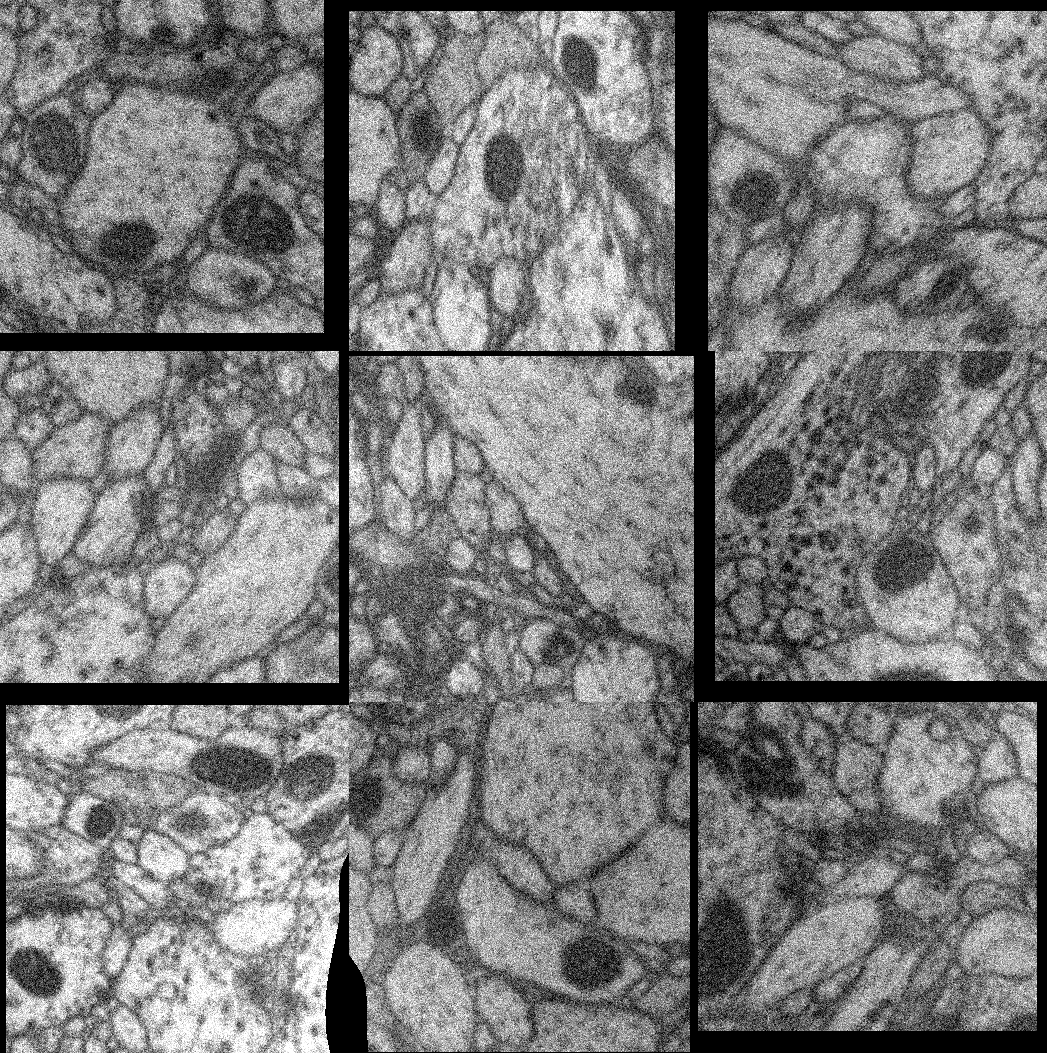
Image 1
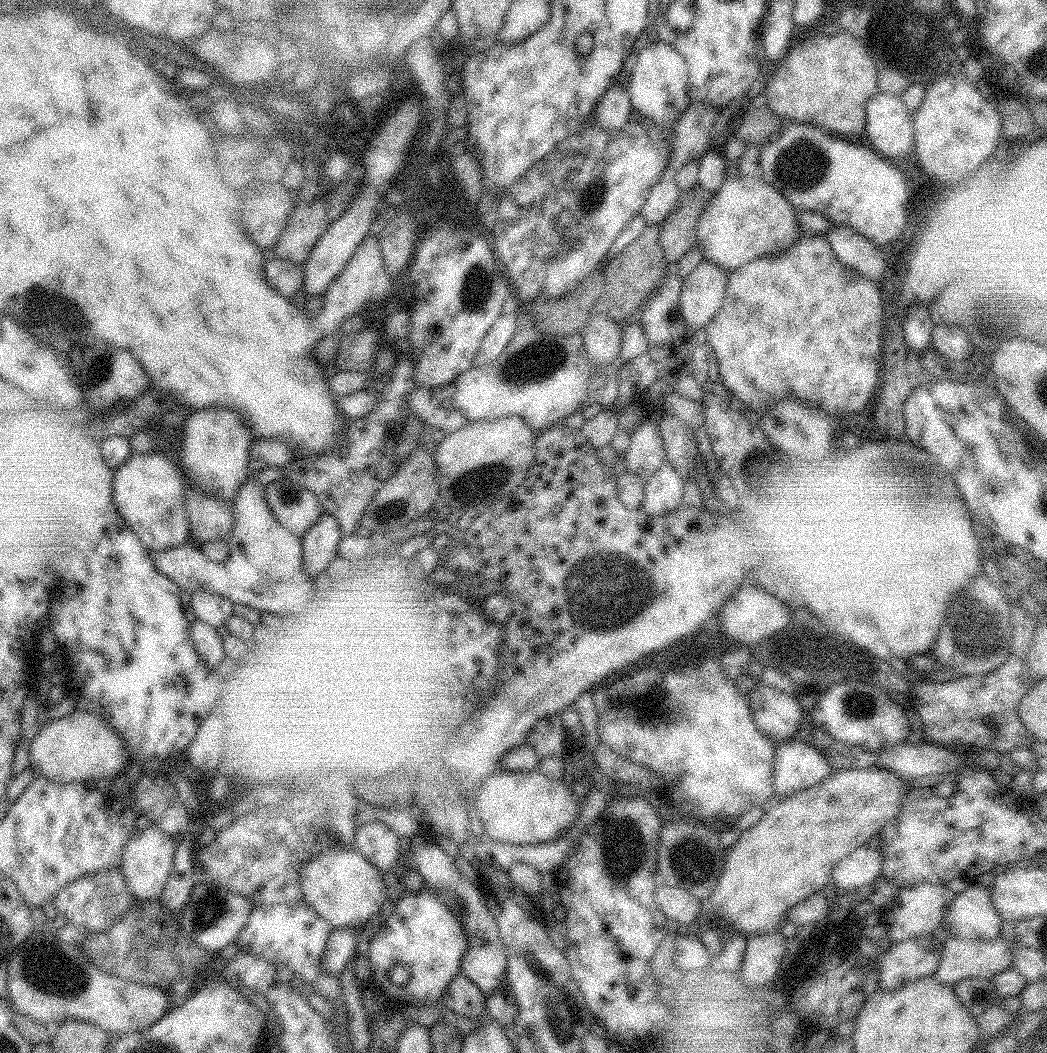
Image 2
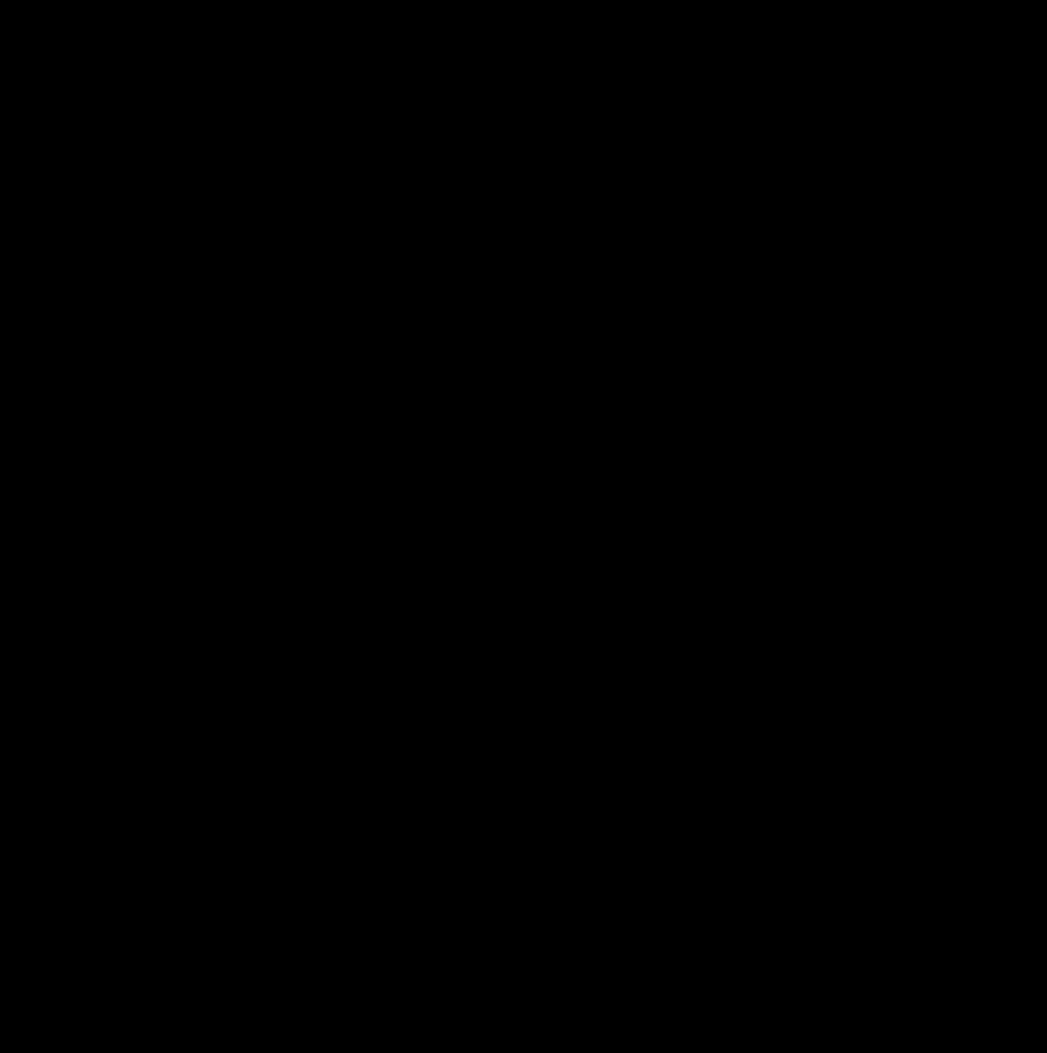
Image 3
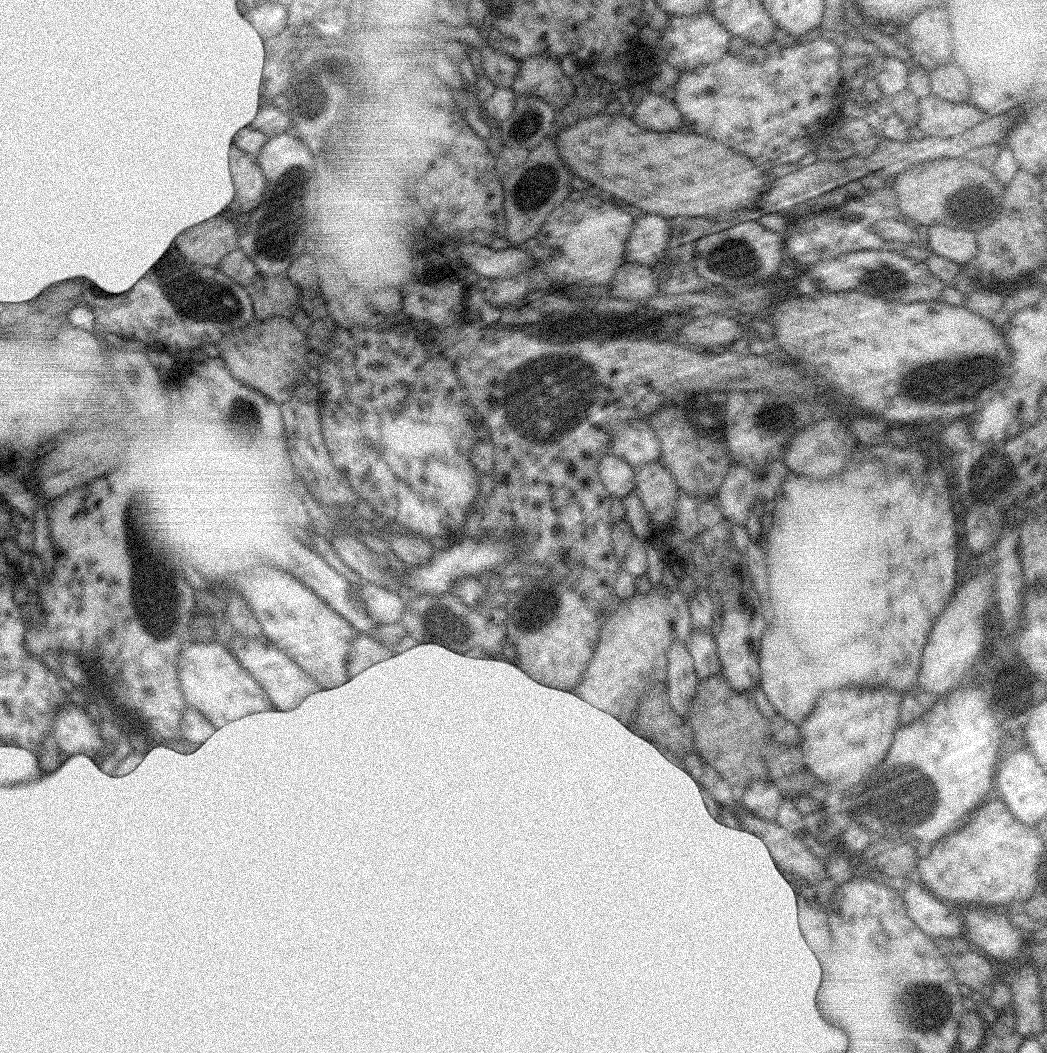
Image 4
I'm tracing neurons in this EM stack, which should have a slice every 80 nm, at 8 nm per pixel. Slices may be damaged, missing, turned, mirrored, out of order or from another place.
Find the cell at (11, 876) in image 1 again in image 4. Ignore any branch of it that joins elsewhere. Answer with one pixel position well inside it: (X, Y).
(202, 235)

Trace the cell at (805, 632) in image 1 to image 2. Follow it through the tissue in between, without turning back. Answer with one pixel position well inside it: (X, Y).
(601, 430)

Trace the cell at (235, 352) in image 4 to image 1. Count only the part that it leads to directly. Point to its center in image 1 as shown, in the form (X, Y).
(1011, 942)

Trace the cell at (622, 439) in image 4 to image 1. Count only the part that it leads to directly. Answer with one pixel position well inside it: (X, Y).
(719, 581)

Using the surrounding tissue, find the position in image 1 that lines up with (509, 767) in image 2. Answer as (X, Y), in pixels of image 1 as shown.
(855, 963)

